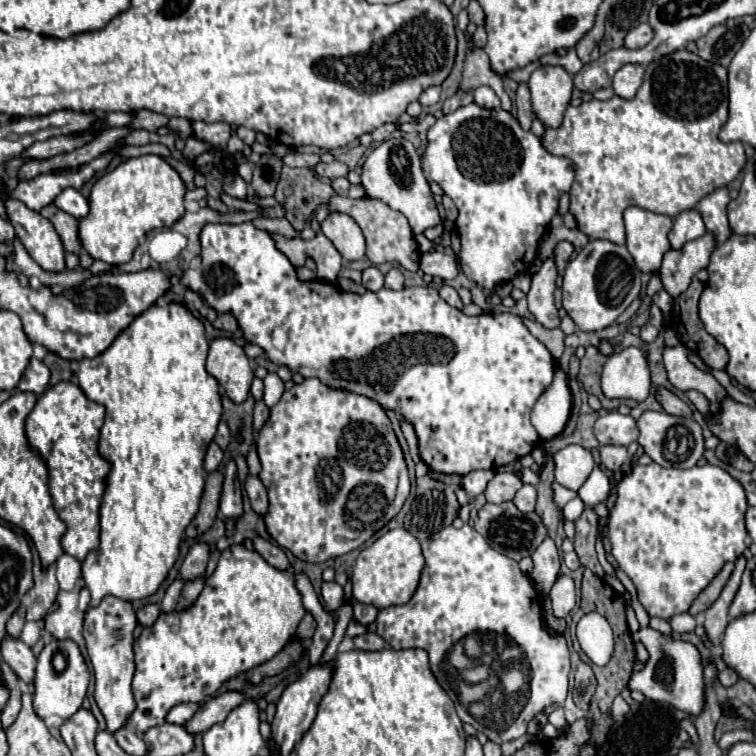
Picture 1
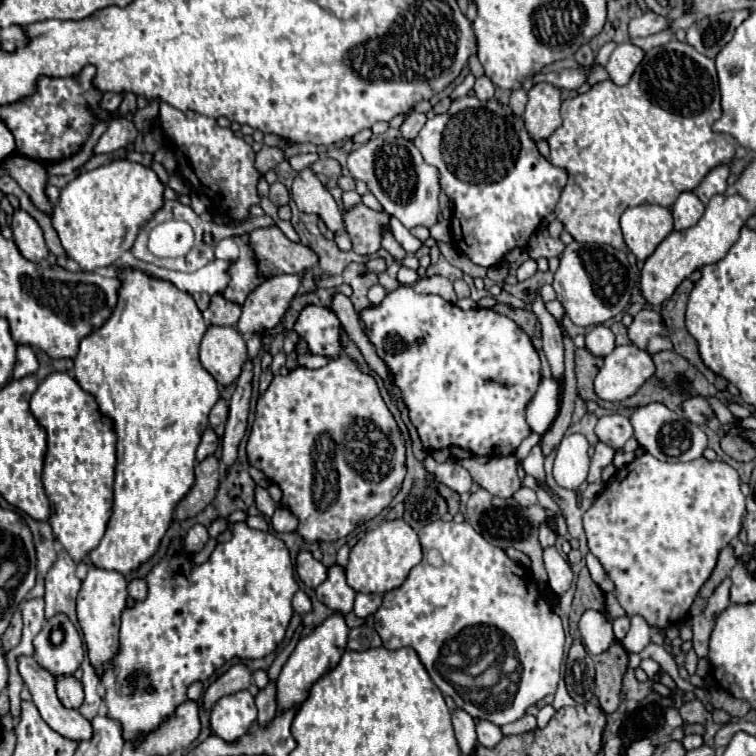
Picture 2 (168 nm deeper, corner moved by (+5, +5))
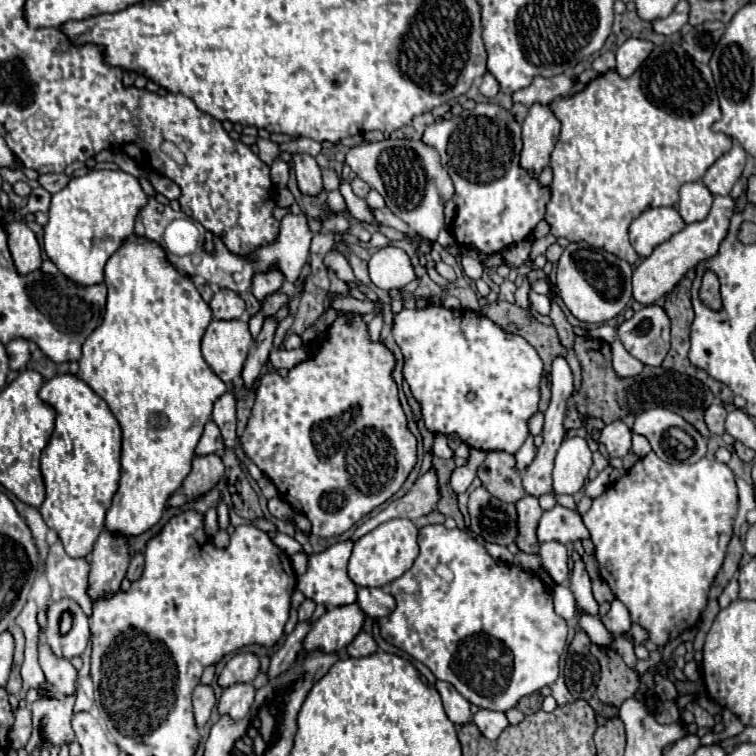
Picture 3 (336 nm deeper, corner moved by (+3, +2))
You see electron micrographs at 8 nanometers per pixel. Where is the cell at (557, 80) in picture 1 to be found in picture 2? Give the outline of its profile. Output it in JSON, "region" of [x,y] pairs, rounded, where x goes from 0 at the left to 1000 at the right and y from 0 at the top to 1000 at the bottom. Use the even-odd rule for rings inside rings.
{"region":[[[713,110],[705,118],[700,118],[700,134],[692,157],[708,189],[726,184],[726,179],[742,165],[739,142],[742,142],[742,120],[737,115],[726,110]]]}

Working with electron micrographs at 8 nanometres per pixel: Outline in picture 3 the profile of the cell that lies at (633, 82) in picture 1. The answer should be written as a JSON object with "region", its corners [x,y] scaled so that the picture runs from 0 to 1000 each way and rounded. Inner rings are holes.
{"region":[[[832,50],[816,66],[816,90],[813,90],[816,98],[821,103],[832,103],[848,87],[848,82],[861,71],[861,66],[864,66],[861,56]]]}

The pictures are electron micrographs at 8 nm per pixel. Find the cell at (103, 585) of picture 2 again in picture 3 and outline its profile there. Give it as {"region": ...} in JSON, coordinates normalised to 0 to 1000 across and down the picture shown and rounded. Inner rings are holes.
{"region":[[[142,701],[126,717],[120,733],[120,757],[118,757],[118,778],[115,786],[123,796],[157,783],[160,770],[168,759],[171,749],[171,720],[163,712],[144,706]]]}

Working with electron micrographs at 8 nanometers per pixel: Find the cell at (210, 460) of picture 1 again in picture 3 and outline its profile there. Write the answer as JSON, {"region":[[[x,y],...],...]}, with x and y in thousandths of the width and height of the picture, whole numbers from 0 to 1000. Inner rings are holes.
{"region":[[[276,556],[271,561],[271,571],[261,587],[261,603],[274,603],[274,601],[295,601],[298,595],[298,587],[295,587],[295,579],[290,574],[290,566],[287,561],[282,561],[282,556]]]}

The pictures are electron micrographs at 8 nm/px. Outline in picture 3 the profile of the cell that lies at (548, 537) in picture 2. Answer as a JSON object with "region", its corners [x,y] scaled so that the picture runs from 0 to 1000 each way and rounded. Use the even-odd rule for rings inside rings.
{"region":[[[739,667],[734,672],[718,677],[713,696],[710,696],[713,717],[737,714],[742,720],[750,720],[750,717],[761,717],[761,714],[771,714],[771,712],[779,712],[779,704],[769,690],[766,677],[745,672]]]}

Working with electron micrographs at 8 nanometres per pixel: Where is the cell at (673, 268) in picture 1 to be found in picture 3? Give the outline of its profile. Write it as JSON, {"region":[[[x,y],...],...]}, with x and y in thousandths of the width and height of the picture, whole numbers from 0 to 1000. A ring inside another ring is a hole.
{"region":[[[946,259],[943,275],[933,291],[909,296],[901,307],[890,310],[885,317],[872,323],[864,331],[864,336],[843,352],[843,357],[837,360],[837,394],[851,405],[866,402],[872,394],[877,394],[893,381],[893,376],[909,362],[909,357],[919,354],[930,344],[943,341],[951,333],[951,325],[964,307],[964,291],[970,283],[972,283],[972,262]]]}

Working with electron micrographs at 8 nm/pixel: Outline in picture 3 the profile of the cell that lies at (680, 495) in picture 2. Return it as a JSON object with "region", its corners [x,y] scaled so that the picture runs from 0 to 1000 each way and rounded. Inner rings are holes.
{"region":[[[858,598],[832,622],[824,638],[808,640],[769,683],[787,720],[795,765],[806,772],[813,791],[829,802],[835,820],[848,825],[869,854],[922,828],[935,802],[938,775],[956,746],[970,706],[975,659],[972,627],[962,614],[938,606],[927,606],[922,614],[885,614],[866,598]]]}

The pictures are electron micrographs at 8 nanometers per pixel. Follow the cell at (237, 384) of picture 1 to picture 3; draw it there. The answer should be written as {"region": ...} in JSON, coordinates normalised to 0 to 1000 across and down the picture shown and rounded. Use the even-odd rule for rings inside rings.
{"region":[[[279,423],[266,452],[269,474],[279,489],[303,508],[319,497],[335,447],[324,423]]]}

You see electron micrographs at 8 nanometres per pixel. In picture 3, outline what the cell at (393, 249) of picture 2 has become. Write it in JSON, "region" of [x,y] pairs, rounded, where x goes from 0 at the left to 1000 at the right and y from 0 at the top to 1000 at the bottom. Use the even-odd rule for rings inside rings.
{"region":[[[454,241],[448,251],[451,251],[451,257],[454,257],[456,267],[459,267],[462,280],[464,280],[470,288],[475,288],[475,291],[483,294],[483,296],[501,296],[501,294],[496,291],[496,286],[493,286],[493,275],[491,275],[480,262],[472,262],[472,259],[467,257],[462,241]]]}

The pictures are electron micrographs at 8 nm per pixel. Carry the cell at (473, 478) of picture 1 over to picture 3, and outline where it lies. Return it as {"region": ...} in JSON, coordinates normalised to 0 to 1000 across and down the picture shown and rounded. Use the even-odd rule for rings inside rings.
{"region":[[[620,611],[618,616],[602,619],[599,627],[597,627],[597,646],[604,653],[615,651],[623,643],[623,638],[628,635],[628,622],[631,622],[631,611]]]}

